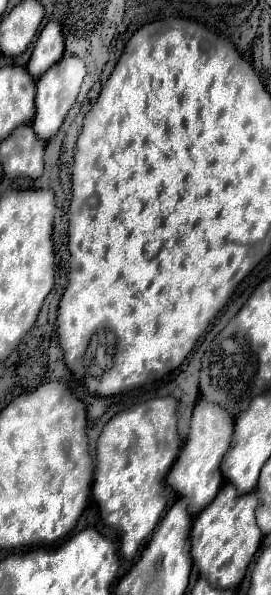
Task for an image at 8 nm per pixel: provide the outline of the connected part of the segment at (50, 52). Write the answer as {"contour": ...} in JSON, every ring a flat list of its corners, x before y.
{"contour":[[49,21,35,41,33,55,27,63,27,71,31,73,31,77,39,79,51,65,55,65,55,61,59,61,61,55,63,55,61,25,57,21]]}

